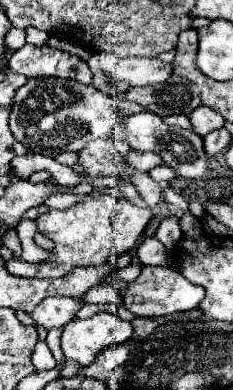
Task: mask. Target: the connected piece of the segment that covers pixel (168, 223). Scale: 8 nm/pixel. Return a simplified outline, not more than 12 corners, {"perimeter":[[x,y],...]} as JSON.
{"perimeter":[[165,217],[155,237],[171,251],[183,237],[179,219]]}

